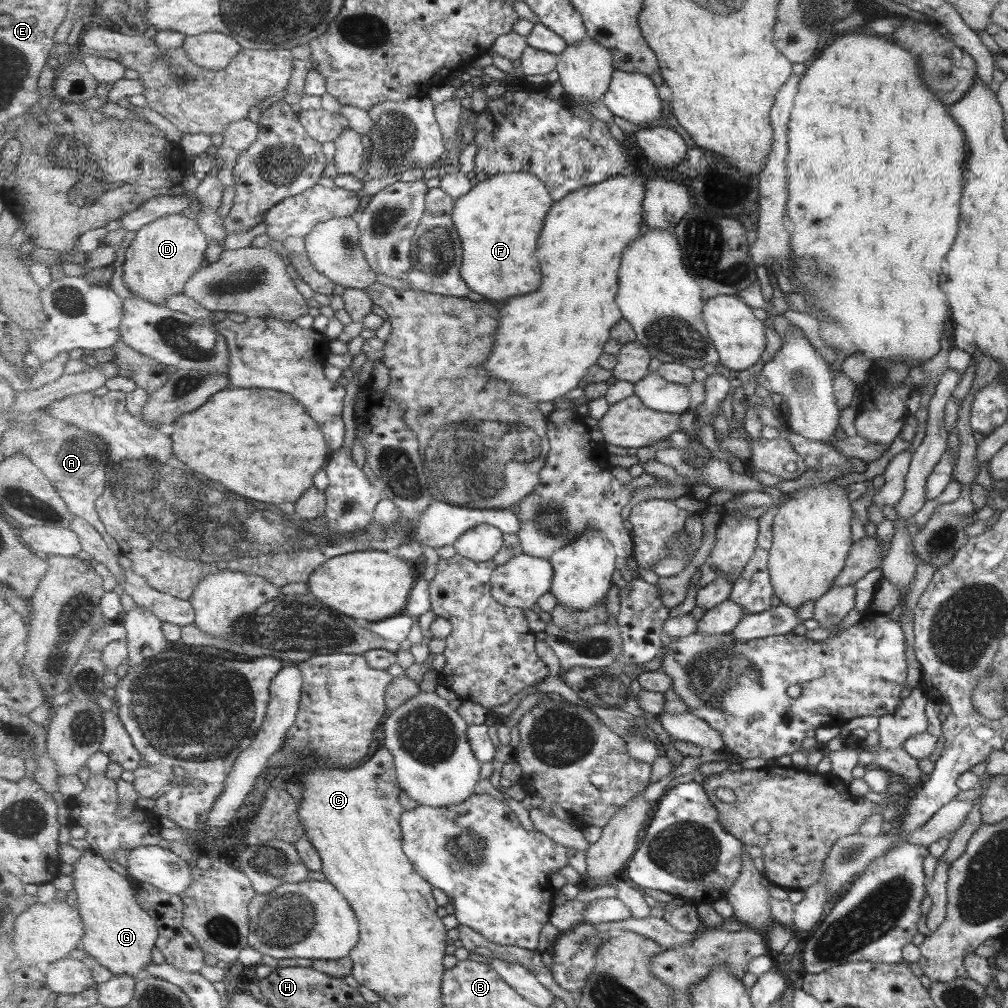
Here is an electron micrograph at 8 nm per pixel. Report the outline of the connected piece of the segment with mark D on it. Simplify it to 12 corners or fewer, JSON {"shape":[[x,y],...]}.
{"shape":[[168,214],[136,232],[122,280],[165,305],[202,268],[210,238]]}

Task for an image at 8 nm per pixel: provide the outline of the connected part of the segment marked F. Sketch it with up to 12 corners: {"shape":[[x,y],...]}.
{"shape":[[532,172],[456,200],[460,273],[507,300],[543,282],[537,240],[555,203]]}

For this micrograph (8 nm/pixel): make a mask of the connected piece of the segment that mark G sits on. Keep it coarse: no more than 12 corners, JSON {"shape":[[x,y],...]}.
{"shape":[[89,848],[73,864],[81,946],[114,975],[151,962],[159,925]]}

